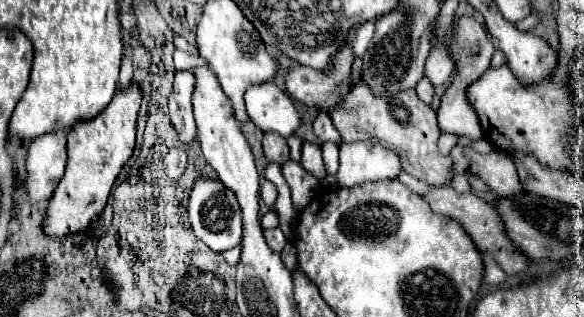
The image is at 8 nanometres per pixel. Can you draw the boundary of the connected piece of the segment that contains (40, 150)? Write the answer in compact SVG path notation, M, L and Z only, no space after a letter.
M66 131L40 135L28 145L28 197L34 205L44 203L58 187L66 169Z

